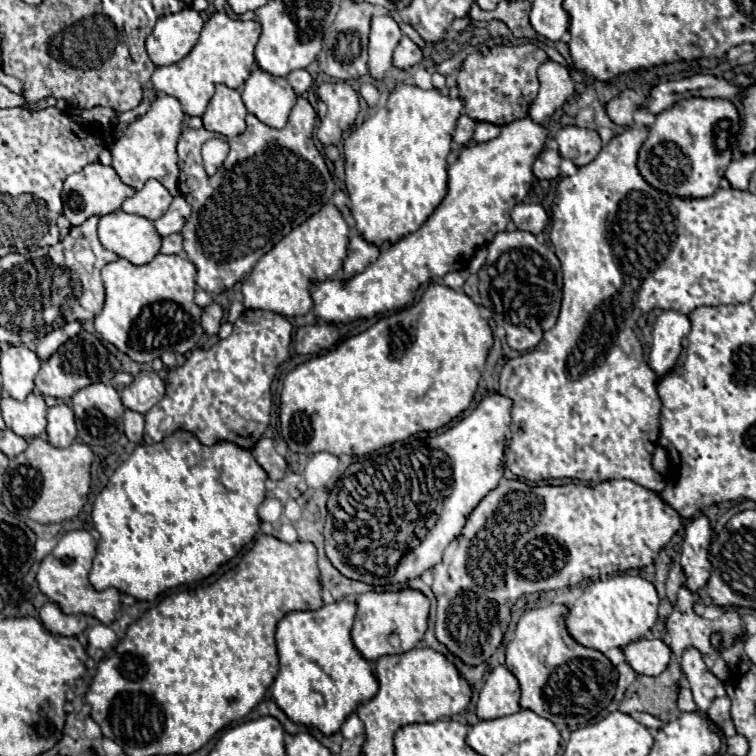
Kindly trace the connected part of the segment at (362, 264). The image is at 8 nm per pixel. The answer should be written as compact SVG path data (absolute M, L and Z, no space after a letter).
M354 234L350 238L348 258L346 258L344 266L342 266L342 276L344 278L350 278L350 276L362 272L368 264L372 264L380 256L380 252L382 252L380 246L366 242L360 234Z

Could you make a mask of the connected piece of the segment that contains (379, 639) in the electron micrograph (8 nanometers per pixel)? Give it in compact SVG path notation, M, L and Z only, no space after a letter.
M404 588L396 592L370 590L356 596L356 600L358 600L358 612L352 628L352 640L366 660L376 662L386 654L408 652L416 648L416 644L424 638L424 632L428 628L430 600L420 590L414 588Z

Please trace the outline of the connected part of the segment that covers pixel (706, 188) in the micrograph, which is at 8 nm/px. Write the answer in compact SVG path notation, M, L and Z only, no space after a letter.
M684 98L672 108L656 114L650 134L640 148L638 168L648 184L674 196L706 198L720 188L724 166L730 164L730 132L740 130L740 116L730 100Z

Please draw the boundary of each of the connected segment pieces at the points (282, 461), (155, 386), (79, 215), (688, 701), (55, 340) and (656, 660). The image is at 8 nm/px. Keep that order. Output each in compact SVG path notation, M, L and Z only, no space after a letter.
M260 438L254 446L252 446L252 456L256 458L256 462L266 470L270 480L280 480L286 472L286 458L280 456L274 450L274 442L270 438Z
M142 370L134 376L132 384L122 390L124 406L130 410L136 410L140 414L146 414L154 404L158 404L164 396L164 382L162 378L152 370Z
M100 162L84 166L80 172L70 174L64 180L64 190L62 190L62 202L64 202L64 216L72 226L82 224L90 216L104 216L110 212L120 210L120 204L132 196L134 190L126 186L120 176L116 176L116 170L112 166L104 166Z
M684 682L678 684L678 710L680 712L694 712L694 710L698 710L698 706L696 706L696 702L692 698L692 692L690 692L688 684L684 684Z
M70 322L70 324L62 326L62 328L56 328L56 330L48 332L48 334L38 342L36 354L38 354L42 360L46 360L48 356L52 356L52 352L56 352L58 346L62 346L68 338L76 336L76 332L80 332L80 328L82 328L80 322Z
M640 638L636 642L630 642L624 648L626 662L638 672L646 676L658 676L662 670L666 670L672 650L662 640L648 640Z

